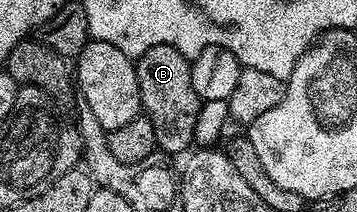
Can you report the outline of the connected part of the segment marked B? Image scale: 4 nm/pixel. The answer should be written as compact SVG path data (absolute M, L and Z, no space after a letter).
M168 44L148 48L148 52L136 60L142 108L145 117L152 120L152 128L156 128L156 144L161 153L185 155L195 145L194 129L200 100L196 88L192 88L190 64L191 59Z

